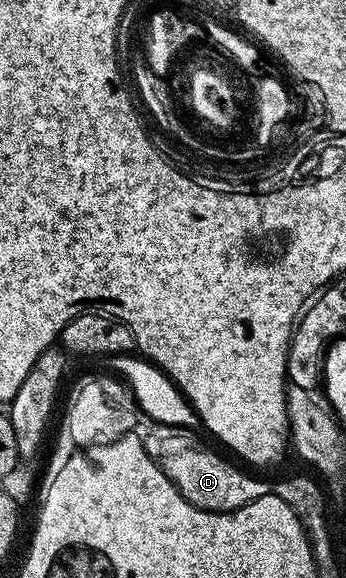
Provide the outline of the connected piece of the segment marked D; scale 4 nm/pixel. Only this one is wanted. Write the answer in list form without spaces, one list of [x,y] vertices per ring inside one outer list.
[[[142,420],[136,427],[136,433],[144,444],[144,452],[148,452],[150,459],[165,472],[174,487],[196,508],[227,514],[236,508],[244,508],[244,504],[262,498],[268,492],[268,486],[260,479],[237,470],[232,463],[225,462],[216,451],[197,446],[194,443],[194,434],[189,429]]]

